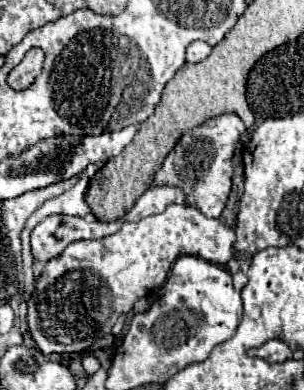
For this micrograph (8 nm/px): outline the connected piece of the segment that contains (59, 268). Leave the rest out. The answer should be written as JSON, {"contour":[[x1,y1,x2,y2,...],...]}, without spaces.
{"contour":[[171,205,159,215,145,217,139,223,125,223,119,233,105,237,101,241,75,241,63,249,63,253,45,263,45,271,35,283,37,293,27,301,27,325,43,355,49,353,81,353,89,349,97,339,109,335,109,329,117,317,133,309,133,303,147,295,157,285,163,285,171,265,181,255,195,255,205,261,225,265,231,259,235,243,235,231,223,225,219,219,205,217,199,209,183,209,183,205]]}

